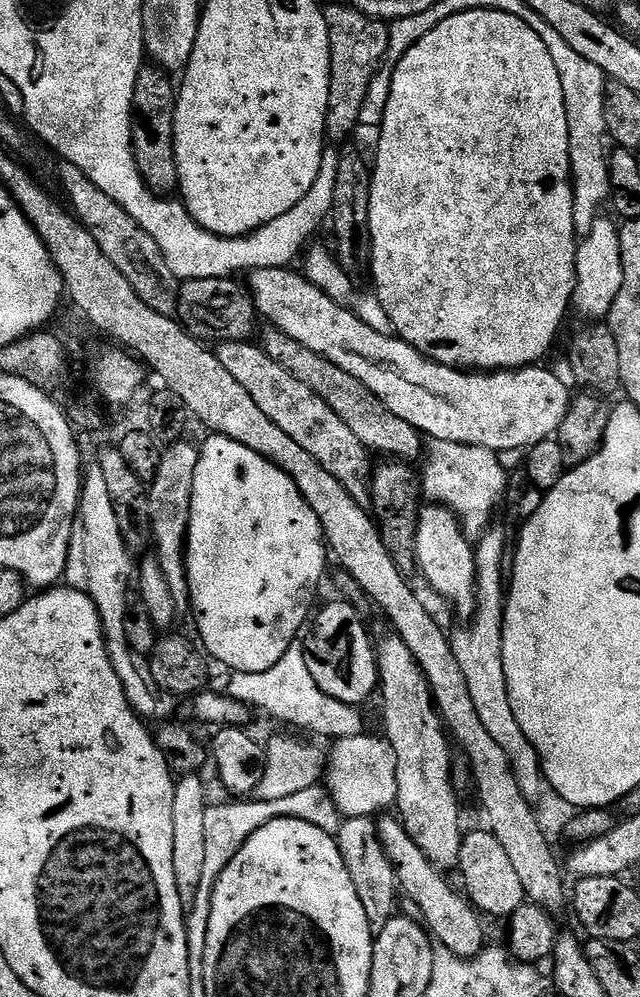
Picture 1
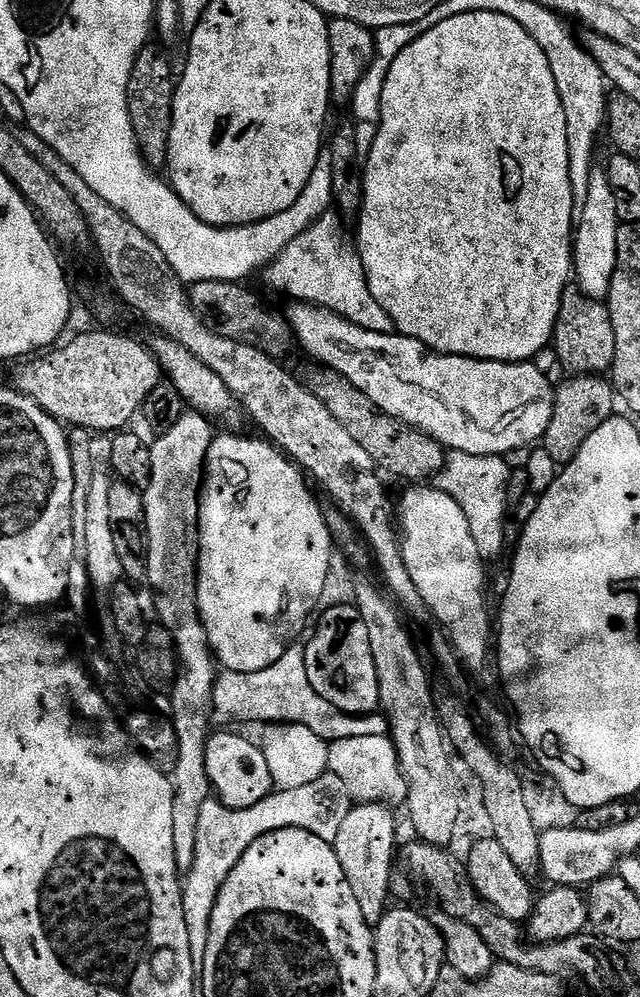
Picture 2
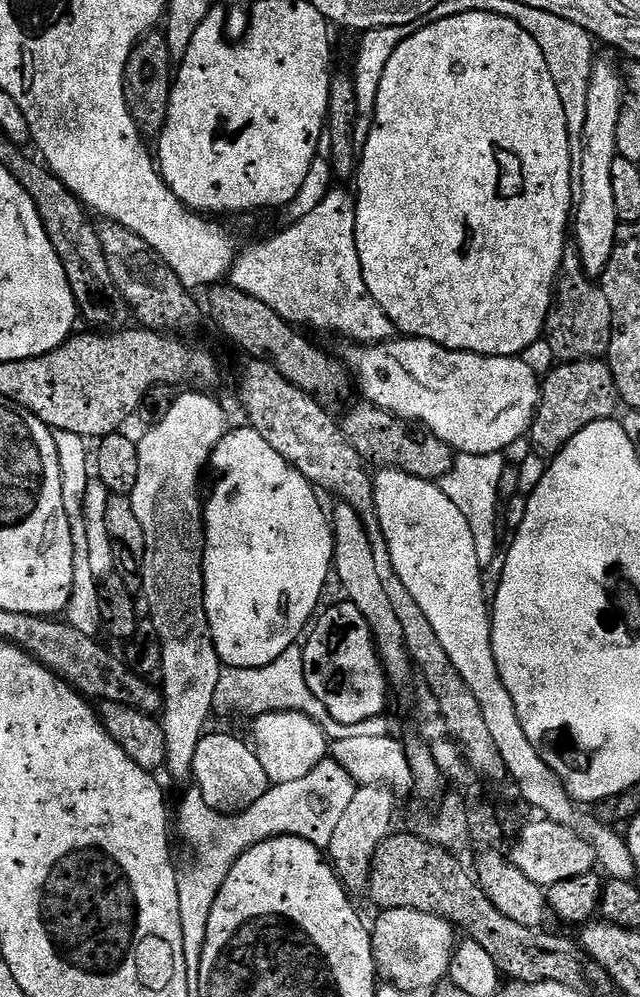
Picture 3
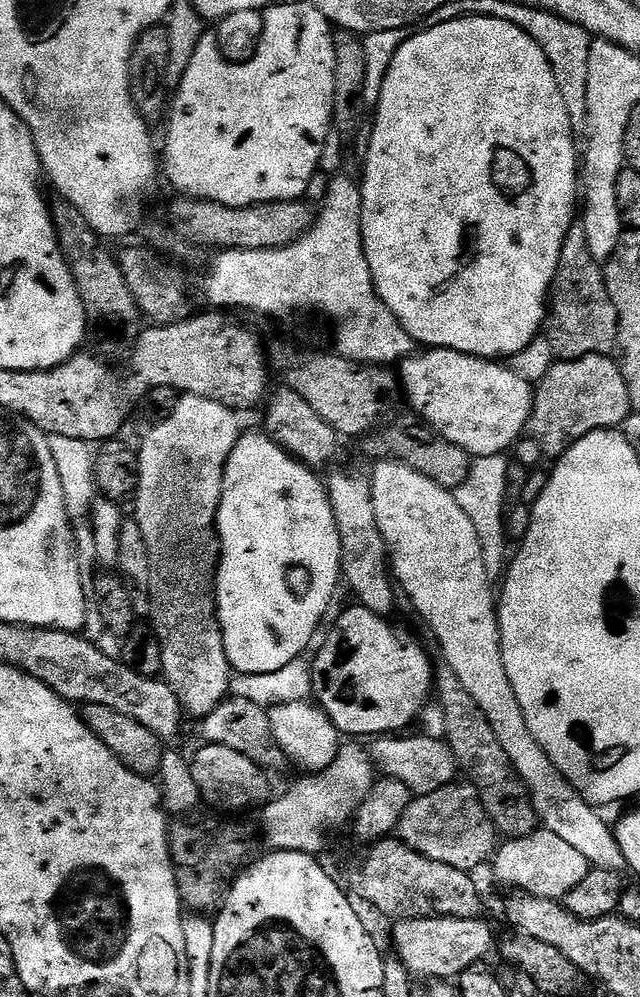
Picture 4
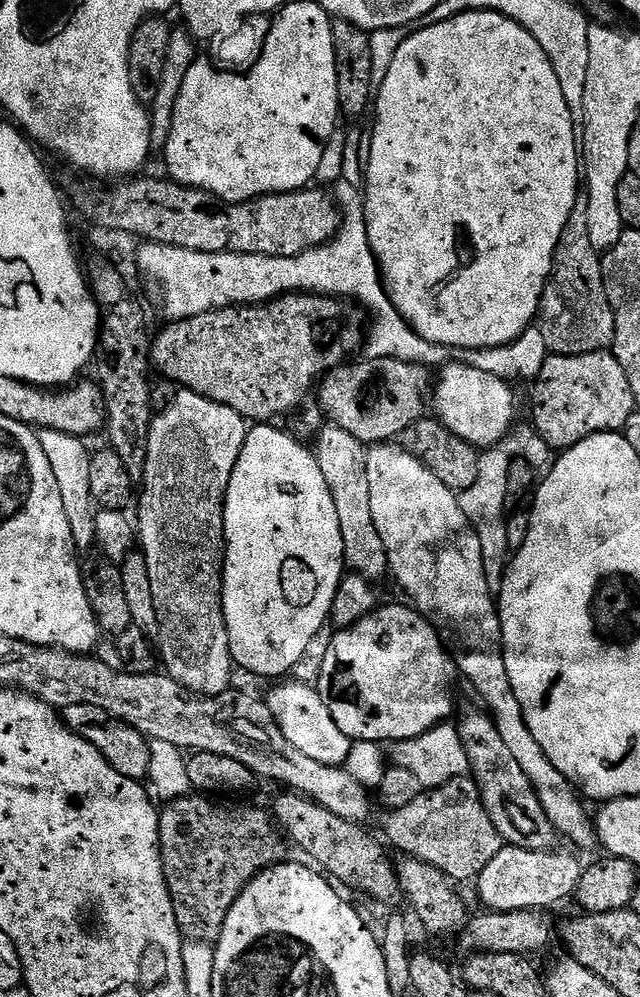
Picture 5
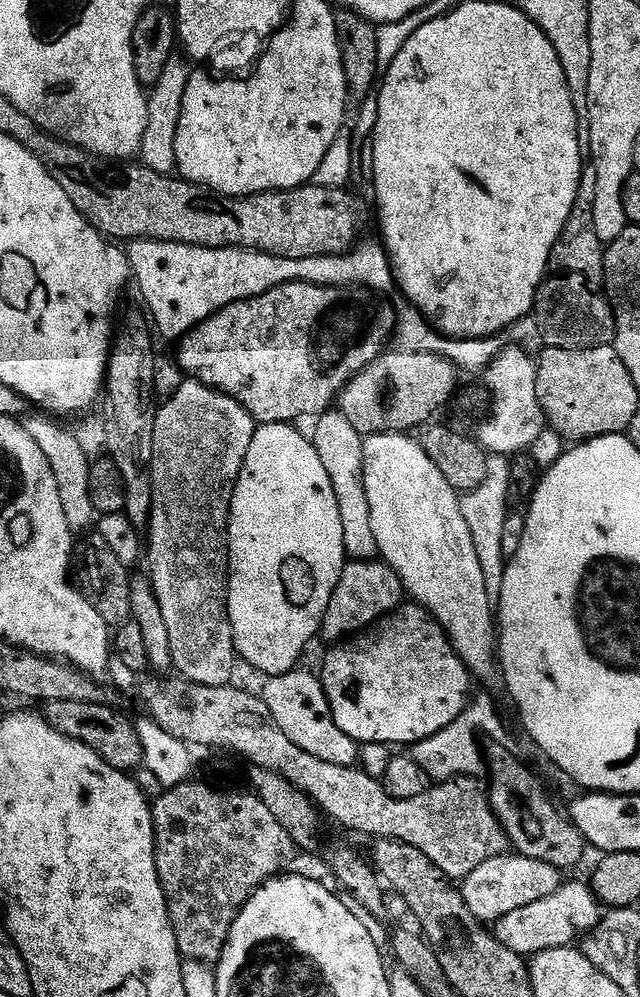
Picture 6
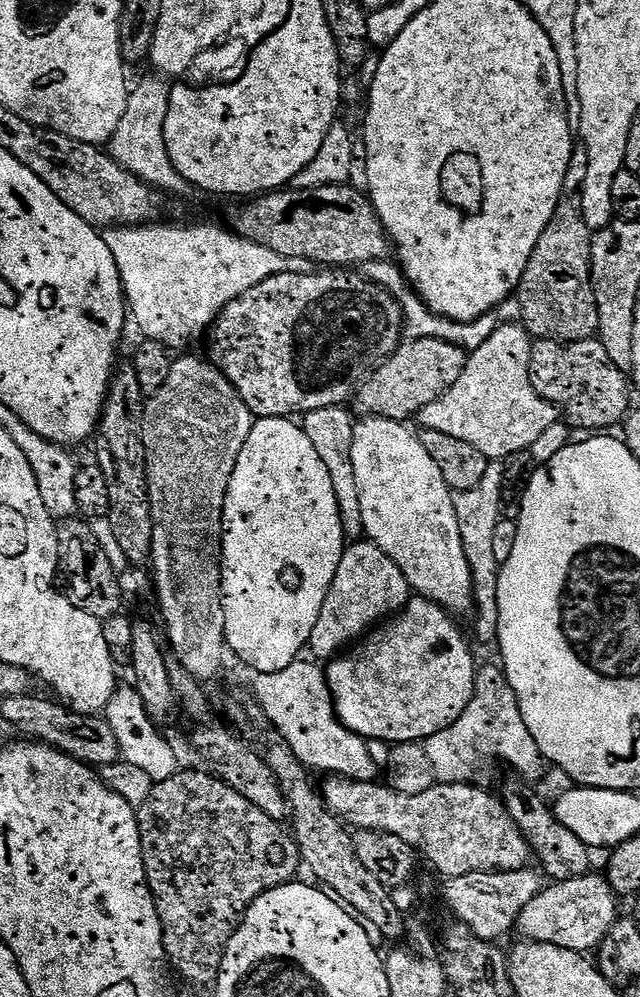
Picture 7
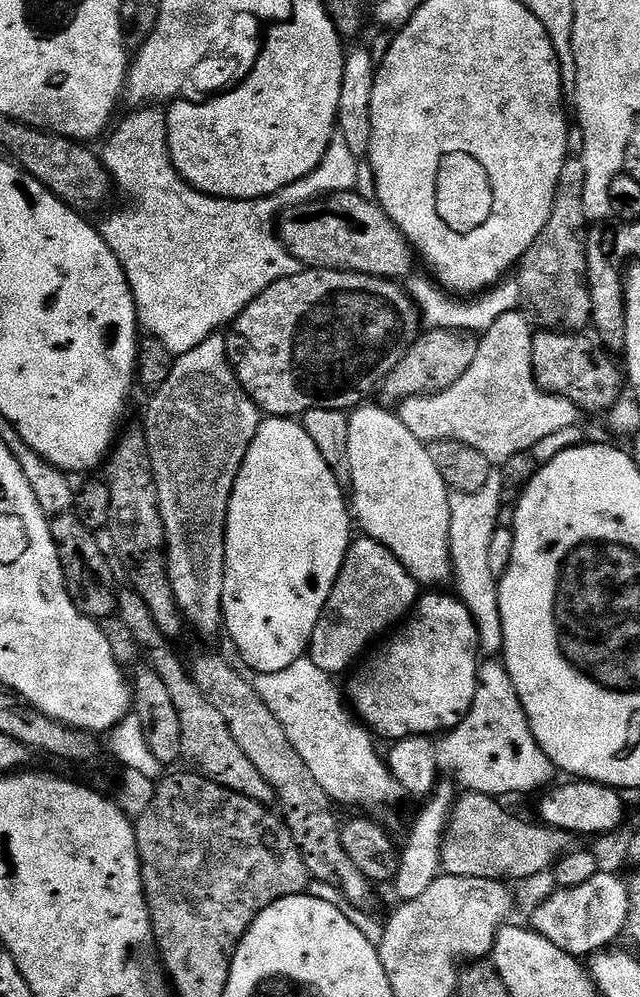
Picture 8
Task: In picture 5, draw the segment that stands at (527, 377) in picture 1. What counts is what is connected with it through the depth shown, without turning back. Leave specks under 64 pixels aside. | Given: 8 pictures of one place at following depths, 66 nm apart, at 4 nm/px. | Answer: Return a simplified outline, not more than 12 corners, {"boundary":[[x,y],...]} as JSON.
{"boundary":[[463,362],[434,380],[435,415],[477,450],[516,416],[513,385]]}

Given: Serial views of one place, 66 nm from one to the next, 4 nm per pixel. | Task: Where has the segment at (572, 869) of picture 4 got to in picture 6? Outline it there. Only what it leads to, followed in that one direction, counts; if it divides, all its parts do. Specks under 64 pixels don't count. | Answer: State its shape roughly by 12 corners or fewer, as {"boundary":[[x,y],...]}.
{"boundary":[[519,854],[462,881],[470,914],[495,922],[562,887],[561,869]]}

